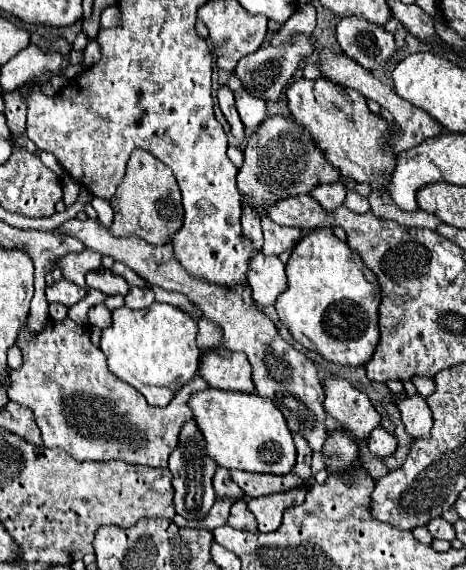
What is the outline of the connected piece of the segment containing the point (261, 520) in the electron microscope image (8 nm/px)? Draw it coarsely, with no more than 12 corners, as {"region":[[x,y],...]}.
{"region":[[309,486],[249,498],[261,532],[281,524],[283,510],[301,504]]}

